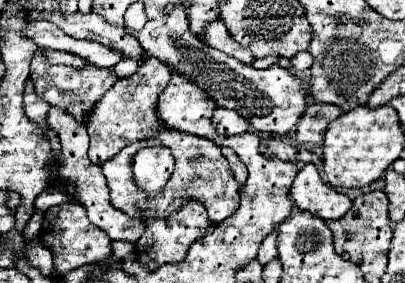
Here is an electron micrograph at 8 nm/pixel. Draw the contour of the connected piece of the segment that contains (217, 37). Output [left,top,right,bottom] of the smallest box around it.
[205,20,255,64]

